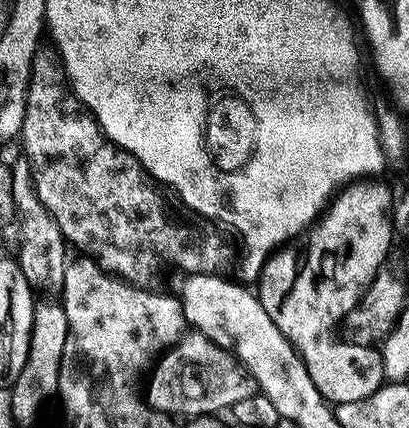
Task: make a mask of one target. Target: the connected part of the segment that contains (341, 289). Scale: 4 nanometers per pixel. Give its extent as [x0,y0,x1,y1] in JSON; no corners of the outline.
[257,177,393,405]

